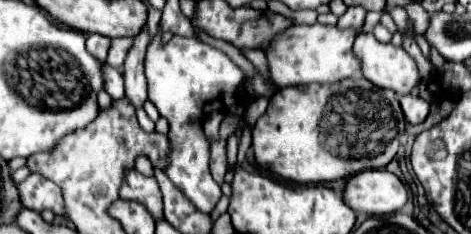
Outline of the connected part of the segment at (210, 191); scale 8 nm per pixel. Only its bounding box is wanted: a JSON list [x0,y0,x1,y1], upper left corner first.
[144,26,246,213]

